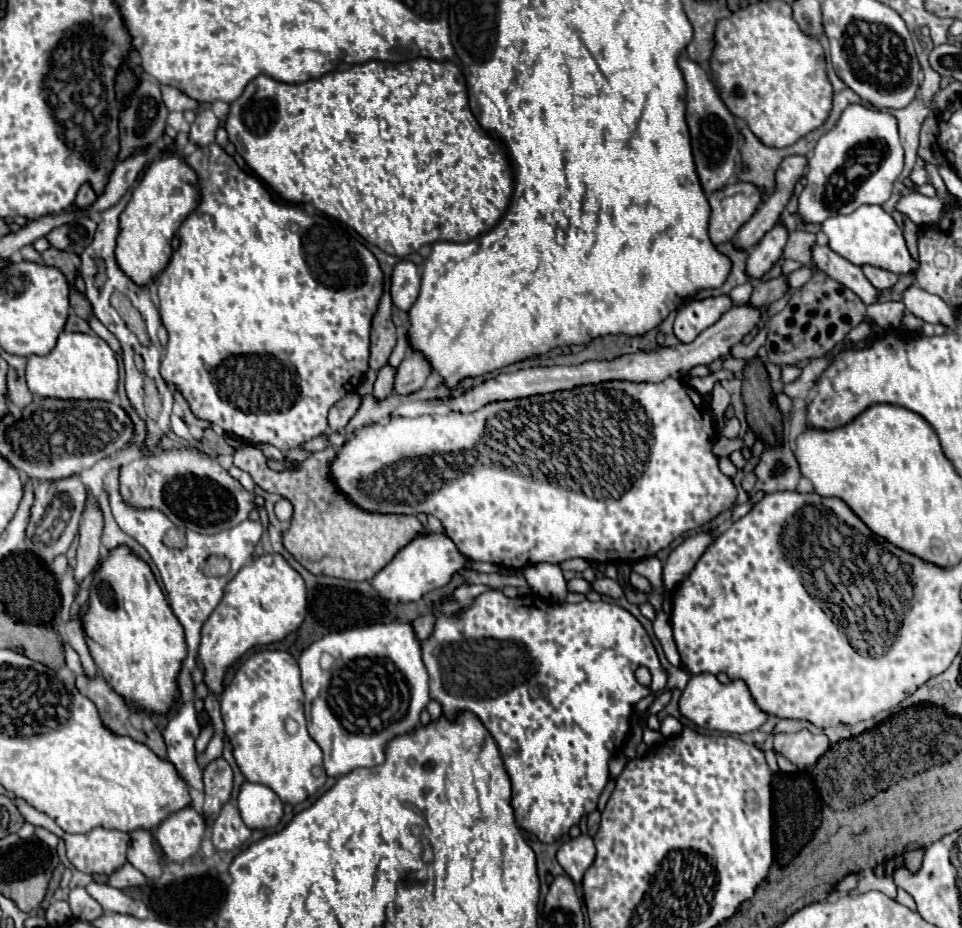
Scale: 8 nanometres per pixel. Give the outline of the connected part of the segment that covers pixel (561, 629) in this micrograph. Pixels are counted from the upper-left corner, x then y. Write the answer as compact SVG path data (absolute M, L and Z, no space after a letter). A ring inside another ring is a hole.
M487 591L487 593L479 595L479 597L475 597L473 605L467 607L463 613L459 613L459 617L455 617L455 615L439 615L437 621L435 621L433 635L423 643L421 649L423 649L423 663L425 663L427 673L429 673L431 697L437 699L443 705L445 715L453 715L457 711L469 709L491 731L491 735L495 737L495 741L499 745L505 769L507 769L507 773L511 777L511 785L513 785L511 803L513 803L513 809L515 809L517 825L521 829L525 829L525 831L535 833L541 843L557 841L559 837L569 833L569 829L573 825L577 825L583 815L591 813L597 807L597 799L599 799L603 787L609 781L609 769L607 769L609 759L615 753L615 749L621 749L625 740L624 737L627 736L628 731L631 729L631 716L635 703L639 699L647 697L647 695L657 693L659 689L665 689L667 677L669 677L667 671L661 667L659 657L655 653L655 647L653 647L647 631L643 629L643 625L629 611L625 611L619 605L607 603L607 601L591 603L591 601L585 599L585 601L575 603L575 605L569 605L569 603L559 605L559 603L547 603L545 599L541 599L535 593L523 595L523 597L517 597L517 599L509 599L501 591ZM639 665L645 665L651 671L653 681L651 681L649 687L639 685L635 675L633 675Z

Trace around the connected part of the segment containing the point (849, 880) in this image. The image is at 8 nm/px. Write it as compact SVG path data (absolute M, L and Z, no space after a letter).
M847 875L839 885L837 885L837 893L853 893L853 889L857 887L857 881L859 881L861 875Z

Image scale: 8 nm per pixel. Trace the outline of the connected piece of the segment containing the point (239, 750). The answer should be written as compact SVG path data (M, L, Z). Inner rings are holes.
M269 649L251 655L239 665L219 701L225 735L233 745L235 761L247 781L273 789L281 801L291 805L305 801L325 783L321 747L309 737L305 727L299 667L287 651ZM287 717L299 723L295 735L285 731Z

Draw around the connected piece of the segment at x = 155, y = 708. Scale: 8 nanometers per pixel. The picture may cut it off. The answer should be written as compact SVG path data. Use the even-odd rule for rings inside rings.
M117 545L107 553L105 559L99 559L99 565L91 573L93 583L89 585L89 607L83 613L83 629L89 645L89 653L103 673L105 681L125 699L131 707L141 707L151 711L155 717L167 713L177 701L175 677L185 659L185 637L179 619L173 615L161 587L155 581L151 567L131 551L127 545Z

